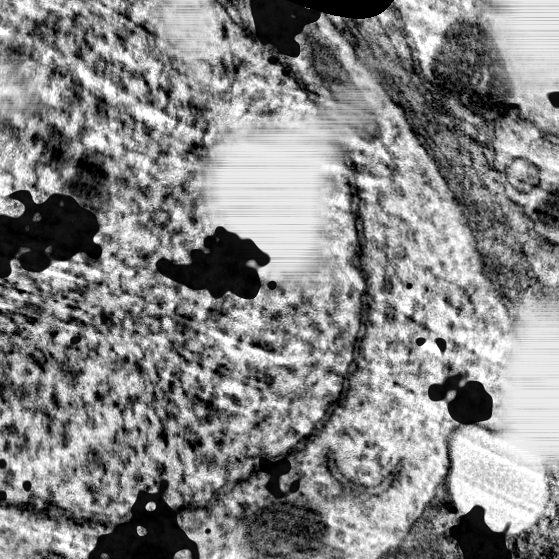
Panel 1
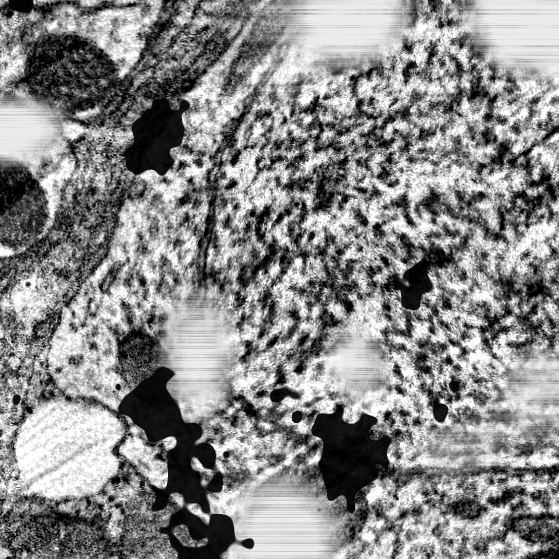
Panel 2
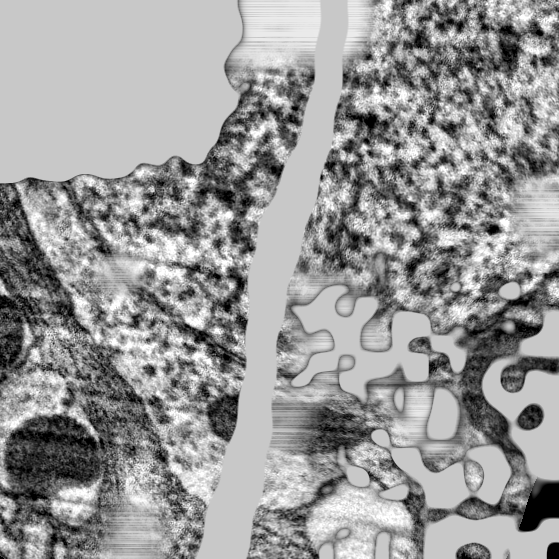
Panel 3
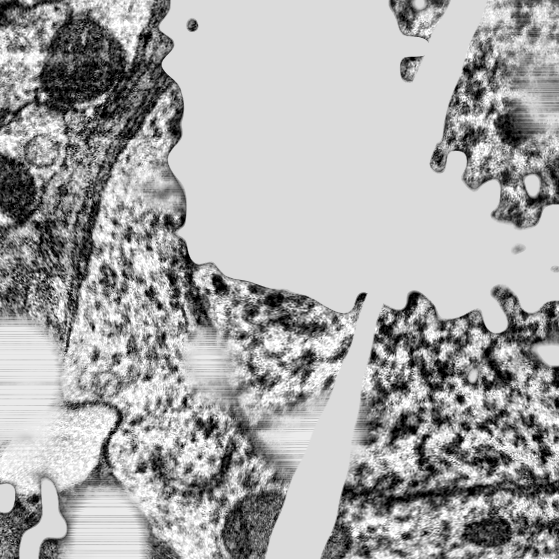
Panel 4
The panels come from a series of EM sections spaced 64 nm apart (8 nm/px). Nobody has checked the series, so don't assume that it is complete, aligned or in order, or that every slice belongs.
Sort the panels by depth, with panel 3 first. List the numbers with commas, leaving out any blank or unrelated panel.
3, 2, 4, 1

